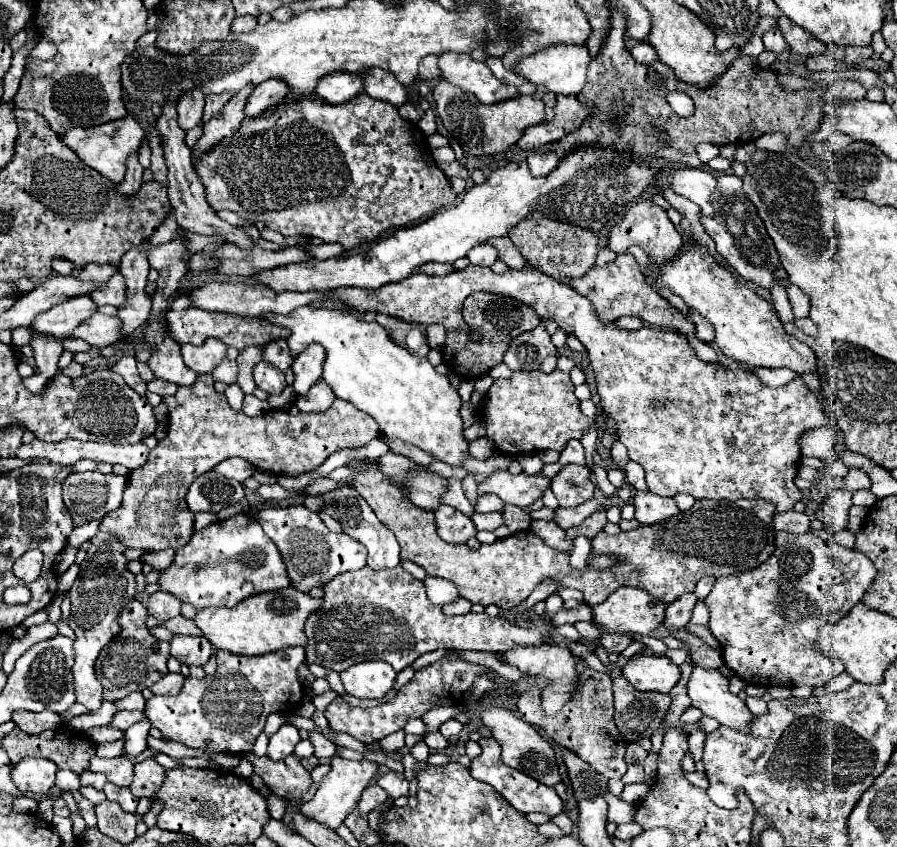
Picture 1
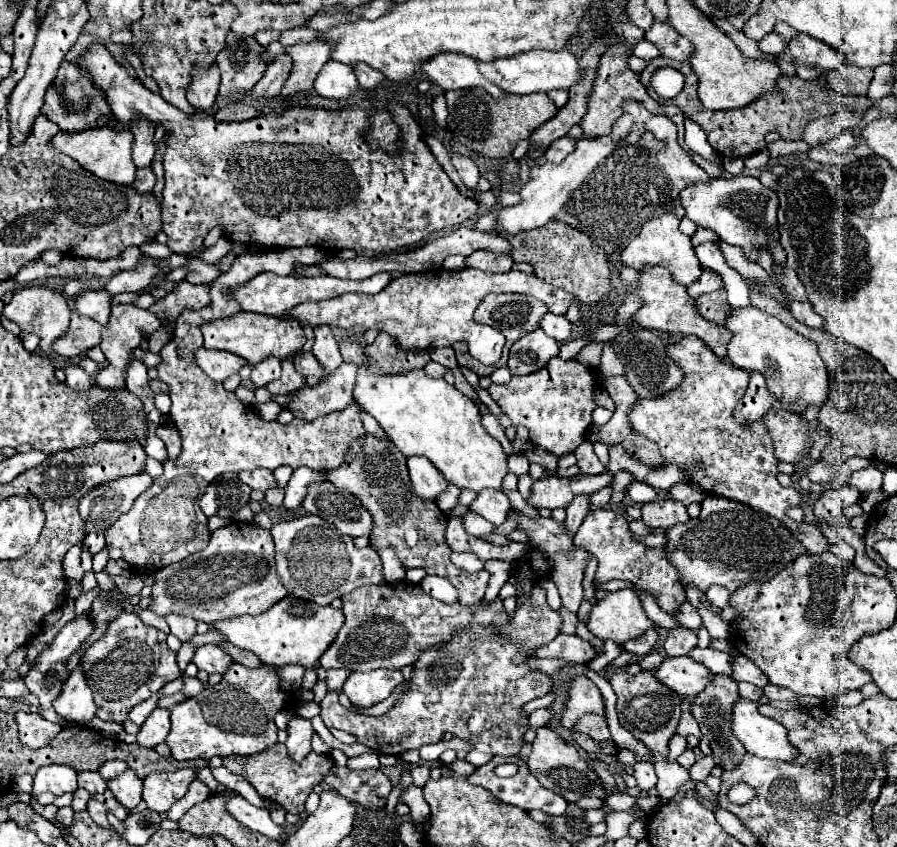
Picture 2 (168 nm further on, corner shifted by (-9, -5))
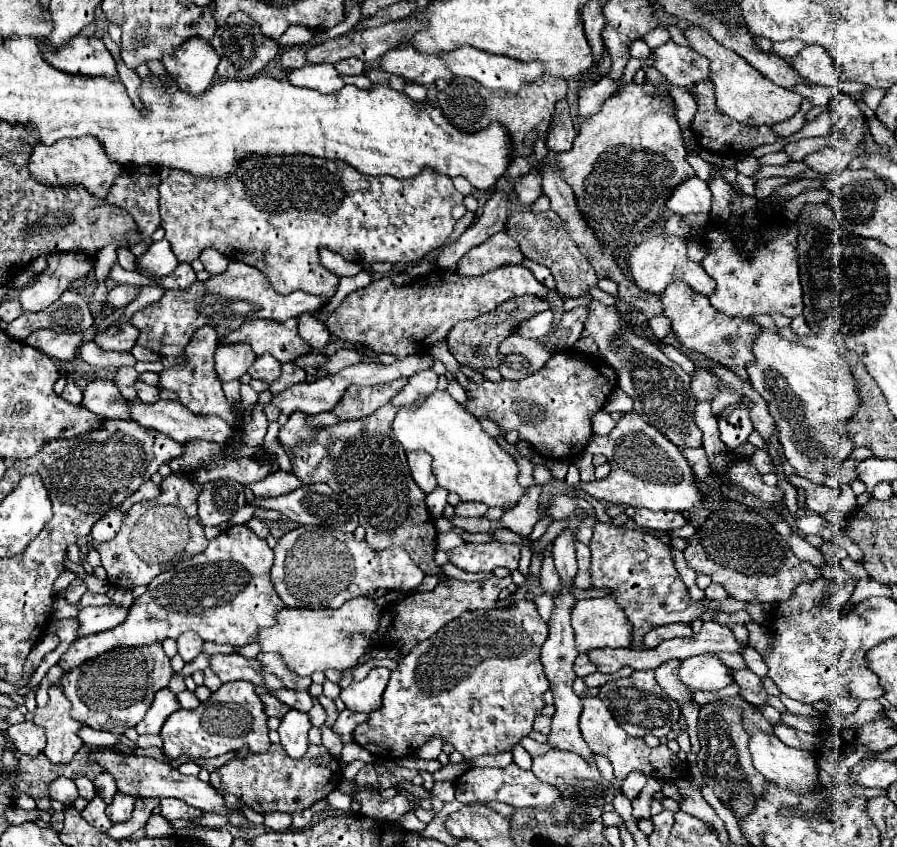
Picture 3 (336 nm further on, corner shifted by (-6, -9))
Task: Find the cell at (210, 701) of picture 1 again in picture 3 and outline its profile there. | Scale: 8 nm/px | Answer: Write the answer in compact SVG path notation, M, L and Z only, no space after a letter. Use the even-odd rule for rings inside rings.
M232 681L222 685L196 709L178 709L172 713L160 731L164 739L162 751L168 759L210 759L242 747L248 747L250 753L266 753L270 749L266 721L268 715L264 703L256 695L256 687L250 681Z

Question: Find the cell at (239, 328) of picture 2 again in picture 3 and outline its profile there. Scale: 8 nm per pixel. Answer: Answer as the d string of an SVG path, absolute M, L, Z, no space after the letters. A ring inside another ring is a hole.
M270 319L244 321L240 329L234 329L230 335L226 335L222 343L248 343L258 357L270 353L280 363L290 363L300 355L310 353L310 345L298 335L298 319L288 319L286 323Z

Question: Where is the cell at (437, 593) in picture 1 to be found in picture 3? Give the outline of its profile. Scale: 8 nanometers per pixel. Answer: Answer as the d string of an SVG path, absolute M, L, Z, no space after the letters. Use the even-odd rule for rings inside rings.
M302 525L284 533L274 547L272 583L286 607L338 609L358 595L374 595L376 589L410 593L422 583L424 575L402 547L390 551L370 551L366 541L356 541L352 533L326 527Z

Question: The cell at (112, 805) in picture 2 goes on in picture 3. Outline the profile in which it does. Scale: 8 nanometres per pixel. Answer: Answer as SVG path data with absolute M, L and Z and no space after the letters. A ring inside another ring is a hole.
M96 795L88 805L86 809L82 811L82 817L86 817L88 823L94 823L94 827L98 827L100 831L108 831L114 823L110 823L108 815L106 815L106 803Z

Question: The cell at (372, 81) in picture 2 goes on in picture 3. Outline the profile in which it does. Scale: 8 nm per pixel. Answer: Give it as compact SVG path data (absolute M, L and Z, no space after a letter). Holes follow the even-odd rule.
M344 59L342 63L334 65L340 75L362 75L364 73L364 63L360 59Z

